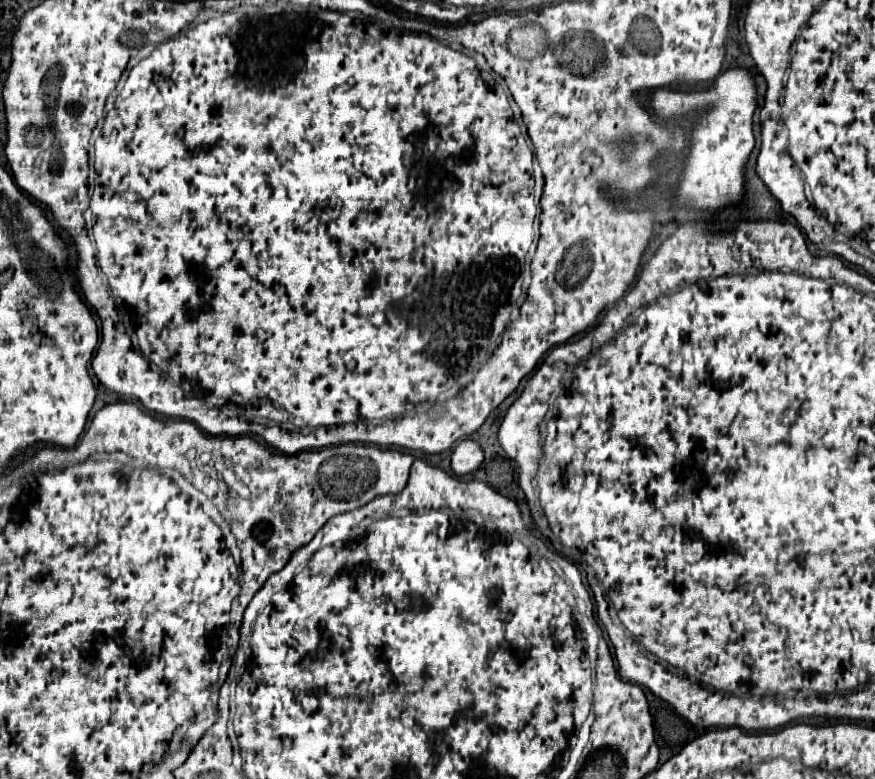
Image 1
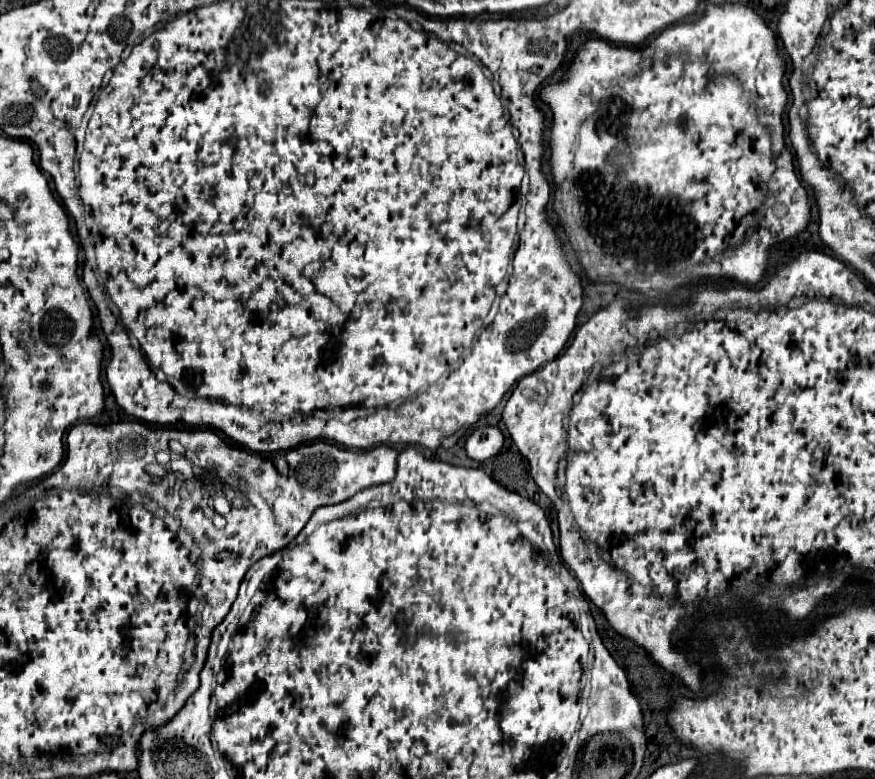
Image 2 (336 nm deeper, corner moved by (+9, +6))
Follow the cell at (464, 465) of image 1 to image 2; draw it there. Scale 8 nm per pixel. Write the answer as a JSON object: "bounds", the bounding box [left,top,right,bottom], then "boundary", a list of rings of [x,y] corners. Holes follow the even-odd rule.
{"bounds":[465,425,505,461],"boundary":[[[491,425],[489,427],[479,427],[469,435],[469,439],[465,443],[465,449],[467,449],[467,455],[471,459],[485,461],[489,457],[495,457],[501,451],[503,441],[505,439],[503,439],[501,429],[491,427]]]}

